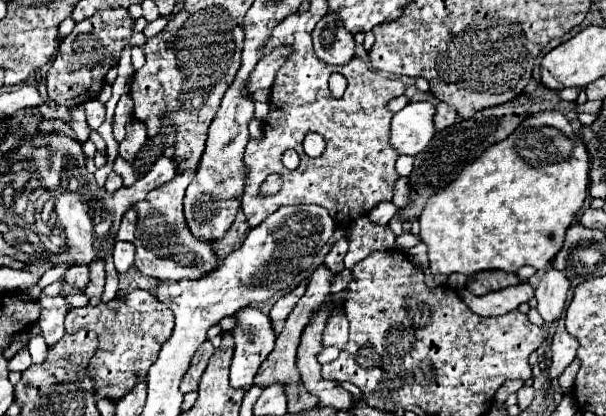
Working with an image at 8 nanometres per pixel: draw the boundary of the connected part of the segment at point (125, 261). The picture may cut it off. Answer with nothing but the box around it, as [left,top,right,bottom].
[114,243,134,273]

